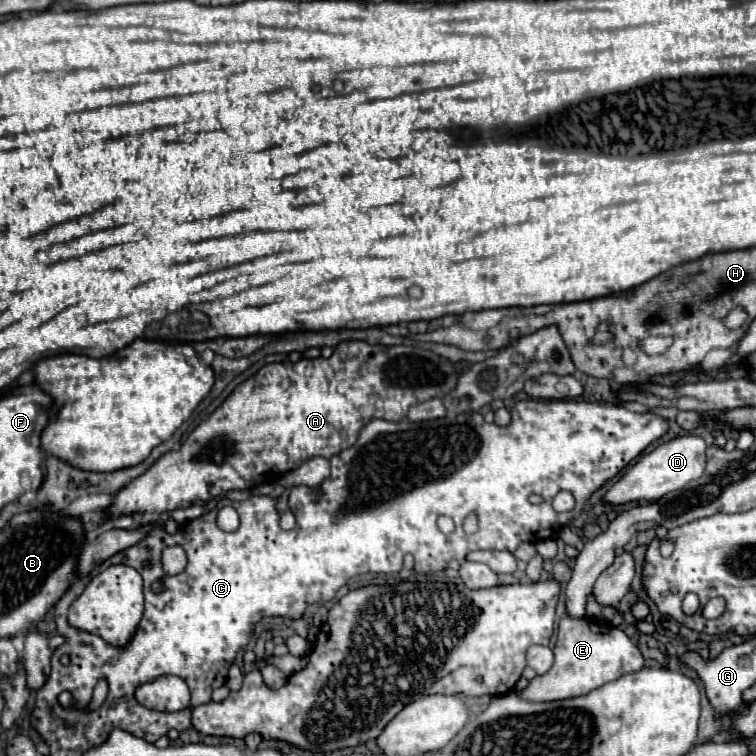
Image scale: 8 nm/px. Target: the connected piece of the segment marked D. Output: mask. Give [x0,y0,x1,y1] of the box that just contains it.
[604,434,706,506]

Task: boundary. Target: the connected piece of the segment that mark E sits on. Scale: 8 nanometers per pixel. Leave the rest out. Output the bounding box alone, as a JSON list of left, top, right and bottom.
[518,618,644,700]

